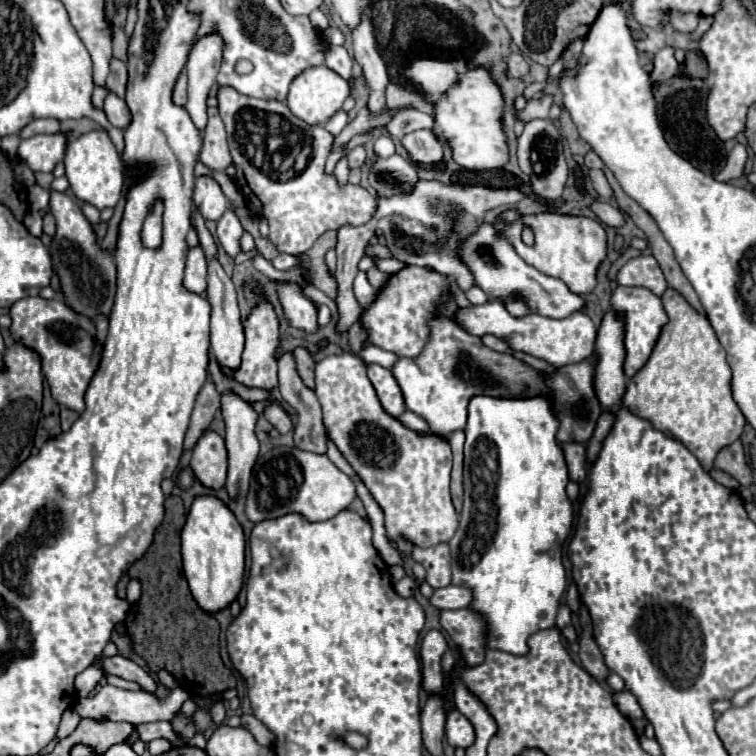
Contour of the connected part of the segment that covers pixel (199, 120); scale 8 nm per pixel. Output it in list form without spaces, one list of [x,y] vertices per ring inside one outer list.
[[[214,30],[196,40],[196,44],[190,52],[190,58],[186,62],[188,102],[184,108],[188,110],[196,128],[200,128],[200,130],[204,130],[204,126],[206,126],[206,98],[208,98],[208,90],[216,82],[216,76],[220,70],[222,50],[224,50],[222,36]]]

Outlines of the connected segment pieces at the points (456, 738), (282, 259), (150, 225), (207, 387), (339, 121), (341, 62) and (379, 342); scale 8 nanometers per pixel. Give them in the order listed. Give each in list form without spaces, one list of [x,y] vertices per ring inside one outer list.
[[[456,708],[446,712],[446,738],[454,748],[468,748],[474,742],[474,728],[470,720]]]
[[[280,254],[278,258],[272,260],[274,268],[278,270],[286,270],[286,268],[292,268],[292,266],[298,266],[298,258],[292,256],[292,254]]]
[[[156,202],[154,210],[148,214],[142,228],[142,242],[146,248],[158,248],[162,242],[162,204]]]
[[[204,384],[198,398],[196,398],[196,406],[194,412],[190,416],[190,428],[186,432],[186,440],[184,440],[184,450],[192,448],[198,438],[212,426],[216,412],[222,408],[220,402],[220,394],[216,390],[214,384]]]
[[[338,110],[338,114],[334,114],[334,116],[324,124],[324,128],[326,128],[332,136],[338,136],[346,124],[348,124],[346,112],[344,112],[344,110]]]
[[[328,46],[326,50],[326,66],[334,70],[344,80],[350,80],[352,76],[352,58],[348,56],[344,46]]]
[[[406,266],[400,272],[392,274],[386,280],[384,288],[378,292],[376,300],[360,318],[360,324],[368,334],[366,346],[372,344],[382,350],[396,350],[396,356],[400,358],[420,356],[426,342],[430,340],[430,320],[436,316],[436,306],[448,290],[448,276],[436,270]]]

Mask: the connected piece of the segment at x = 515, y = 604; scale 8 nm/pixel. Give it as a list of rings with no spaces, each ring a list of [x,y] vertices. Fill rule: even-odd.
[[[472,396],[468,404],[468,424],[464,428],[466,442],[464,442],[464,506],[460,512],[460,526],[454,534],[454,538],[448,542],[452,552],[452,584],[466,586],[472,590],[474,600],[470,608],[480,612],[488,622],[488,648],[498,648],[510,654],[526,654],[528,646],[526,640],[530,634],[546,628],[554,628],[558,606],[562,592],[566,588],[566,574],[562,566],[562,556],[552,556],[552,550],[556,546],[562,546],[572,530],[572,504],[566,496],[566,484],[568,478],[568,466],[564,458],[564,450],[560,442],[556,440],[558,432],[558,418],[552,410],[552,398],[550,396],[534,396],[534,398],[494,398],[494,396]]]

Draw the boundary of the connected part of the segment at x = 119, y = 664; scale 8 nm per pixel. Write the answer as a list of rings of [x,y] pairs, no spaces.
[[[118,656],[108,658],[104,662],[104,670],[110,670],[110,674],[116,674],[116,676],[120,676],[124,680],[132,680],[132,682],[140,684],[140,688],[144,692],[154,694],[156,688],[158,688],[156,680],[144,668],[140,668],[136,662],[128,660],[128,658],[118,658]]]

